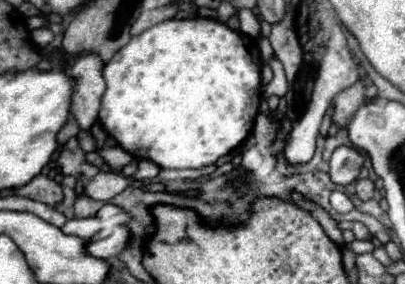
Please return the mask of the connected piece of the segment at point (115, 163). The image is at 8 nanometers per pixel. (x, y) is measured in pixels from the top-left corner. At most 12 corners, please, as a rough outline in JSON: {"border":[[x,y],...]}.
{"border":[[110,149],[111,168],[122,169],[134,157],[124,149]]}

